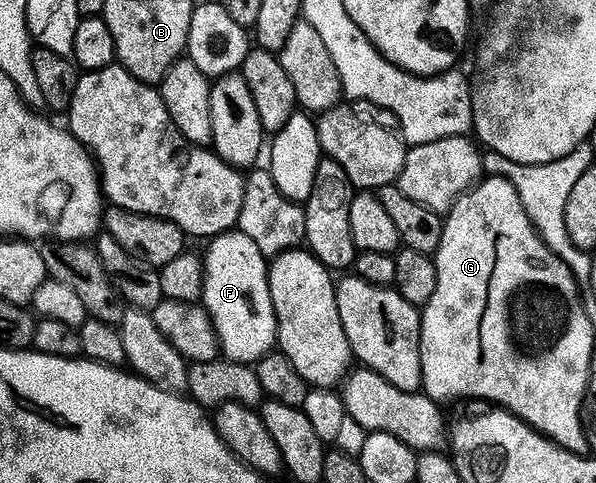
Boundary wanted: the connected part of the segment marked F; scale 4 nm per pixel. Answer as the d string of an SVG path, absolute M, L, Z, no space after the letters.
M237 227L217 233L207 245L202 257L204 287L200 304L214 324L221 356L227 361L259 361L275 348L278 339L276 311L268 287L268 257Z

